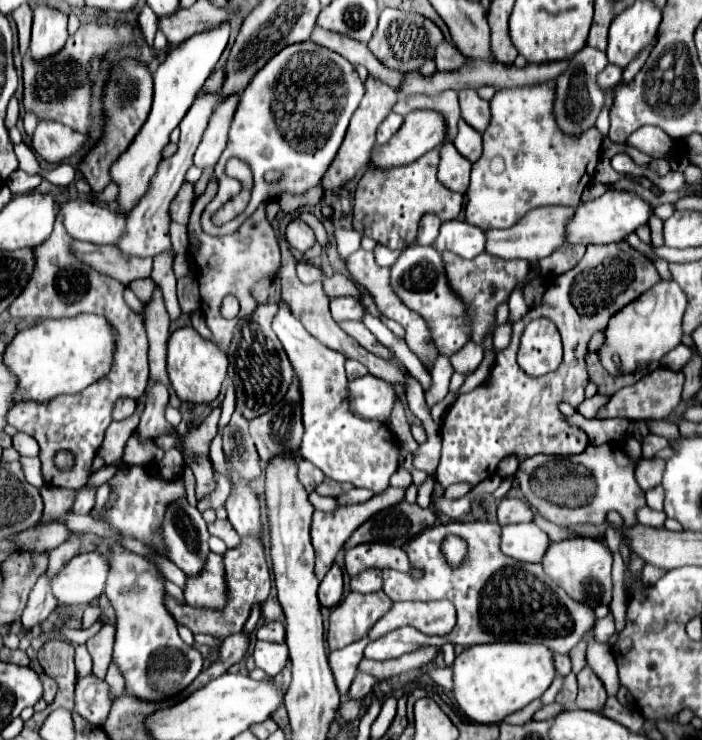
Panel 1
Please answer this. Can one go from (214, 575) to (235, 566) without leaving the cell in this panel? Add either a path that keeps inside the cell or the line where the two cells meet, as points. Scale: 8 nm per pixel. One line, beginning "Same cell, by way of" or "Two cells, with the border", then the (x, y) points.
Two cells, with the border (186, 603), (201, 609), (222, 609), (228, 604), (229, 592), (228, 583), (225, 579), (223, 555)

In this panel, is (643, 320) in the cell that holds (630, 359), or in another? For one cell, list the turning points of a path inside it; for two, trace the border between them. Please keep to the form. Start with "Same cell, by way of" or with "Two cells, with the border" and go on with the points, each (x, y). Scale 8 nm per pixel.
Same cell, by way of (631, 339)

